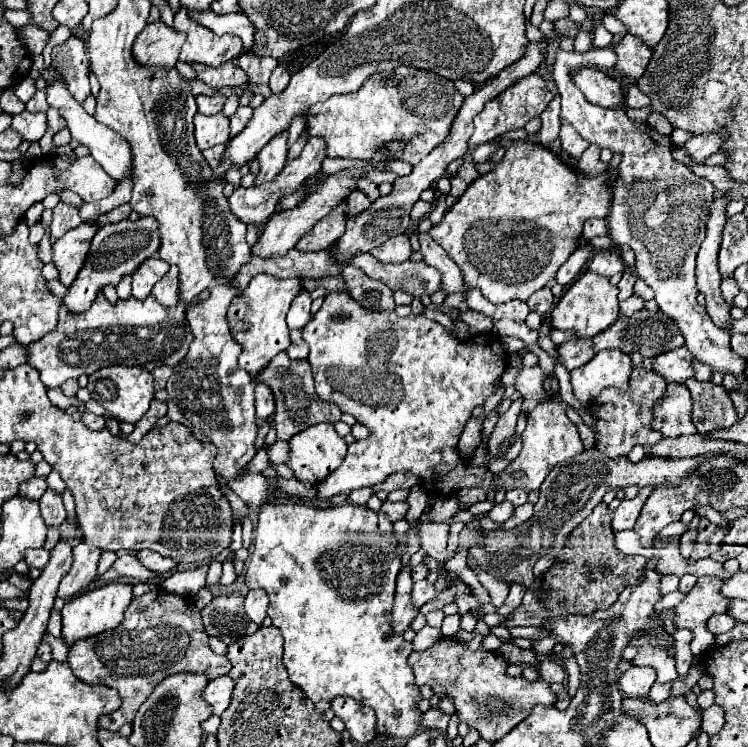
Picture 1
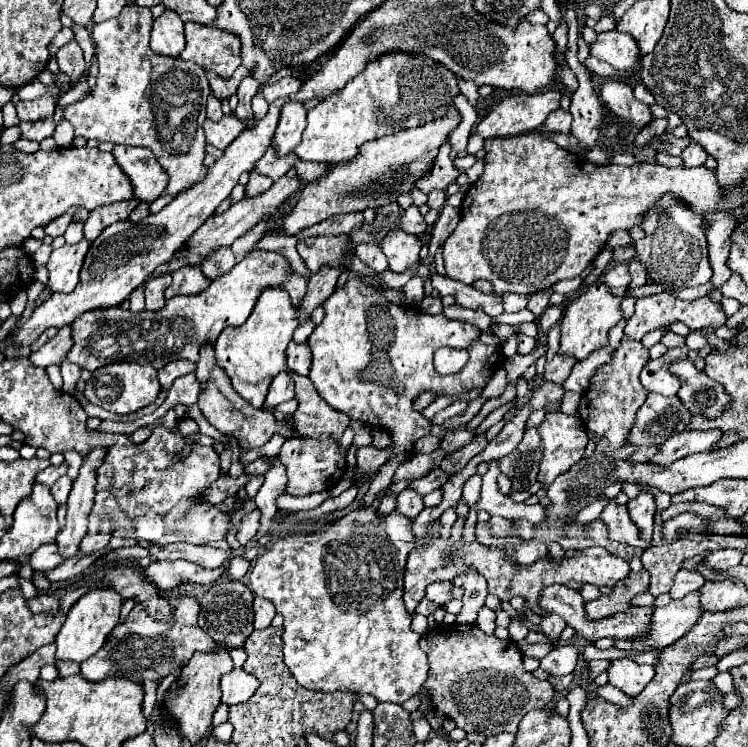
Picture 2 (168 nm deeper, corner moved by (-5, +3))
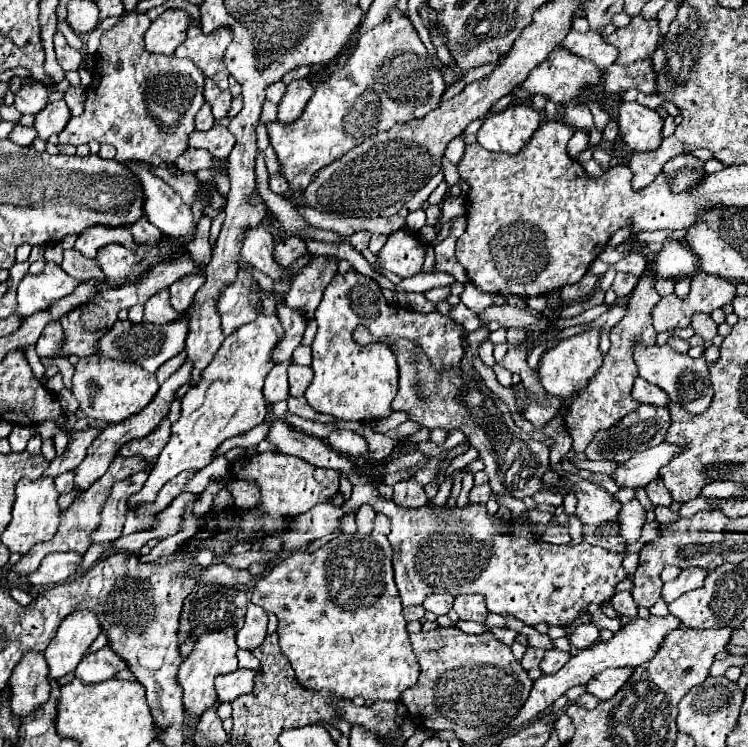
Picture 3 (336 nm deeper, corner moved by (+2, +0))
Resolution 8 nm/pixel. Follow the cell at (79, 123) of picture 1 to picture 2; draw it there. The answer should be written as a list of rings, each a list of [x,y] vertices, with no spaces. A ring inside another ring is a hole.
[[[115,144],[113,156],[119,168],[127,174],[133,186],[133,194],[143,202],[153,202],[161,196],[167,186],[167,174],[157,164],[153,152],[149,148],[133,148]]]

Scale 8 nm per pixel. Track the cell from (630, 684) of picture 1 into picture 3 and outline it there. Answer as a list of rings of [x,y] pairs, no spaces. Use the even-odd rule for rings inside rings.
[[[622,667],[622,669],[604,669],[602,673],[598,673],[594,679],[588,681],[586,689],[588,693],[592,693],[598,699],[610,699],[632,675],[630,667]]]

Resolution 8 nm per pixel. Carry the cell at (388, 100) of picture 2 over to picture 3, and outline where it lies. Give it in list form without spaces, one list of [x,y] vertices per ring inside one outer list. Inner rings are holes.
[[[392,9],[382,25],[376,25],[374,29],[360,33],[344,67],[336,69],[326,81],[320,81],[316,85],[316,91],[308,101],[304,113],[294,123],[284,125],[274,121],[266,125],[272,149],[280,163],[280,173],[286,177],[290,191],[302,193],[310,185],[310,179],[314,179],[322,167],[330,165],[332,161],[348,153],[354,145],[360,145],[366,137],[374,137],[380,131],[394,127],[396,123],[422,119],[426,113],[440,105],[444,89],[446,83],[442,79],[442,73],[430,65],[428,51],[420,41],[416,29],[412,27],[410,19],[406,19],[400,11]]]

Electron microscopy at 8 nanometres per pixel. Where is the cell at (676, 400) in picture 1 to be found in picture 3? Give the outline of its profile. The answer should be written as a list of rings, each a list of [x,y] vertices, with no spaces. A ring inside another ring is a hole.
[[[640,405],[634,413],[626,415],[618,425],[614,425],[614,429],[602,429],[602,433],[596,433],[590,441],[590,445],[586,445],[586,457],[592,461],[616,461],[622,463],[628,457],[632,457],[636,451],[660,445],[664,441],[664,435],[670,427],[670,413],[666,407],[654,407],[654,405]]]

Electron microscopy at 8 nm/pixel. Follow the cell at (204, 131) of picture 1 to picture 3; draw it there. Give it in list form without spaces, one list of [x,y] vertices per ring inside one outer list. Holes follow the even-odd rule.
[[[214,125],[210,131],[194,131],[188,141],[188,145],[194,149],[210,151],[214,159],[226,159],[234,143],[234,135],[222,125]]]

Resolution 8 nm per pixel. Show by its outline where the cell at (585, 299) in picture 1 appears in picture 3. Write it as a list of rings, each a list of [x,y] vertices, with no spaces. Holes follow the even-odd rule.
[[[592,329],[586,333],[574,335],[570,339],[564,339],[556,347],[552,347],[548,353],[544,353],[544,357],[540,359],[538,377],[548,395],[566,401],[572,395],[578,395],[582,389],[586,389],[586,385],[594,379],[596,371],[602,365],[602,353],[598,349],[598,339],[600,339],[600,331]]]

